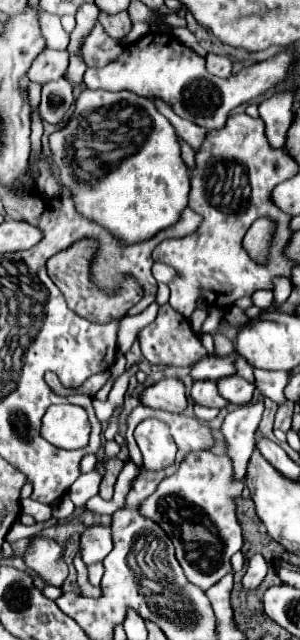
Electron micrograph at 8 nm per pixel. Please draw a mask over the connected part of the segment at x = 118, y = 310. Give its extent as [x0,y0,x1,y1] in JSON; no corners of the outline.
[47,238,141,324]

